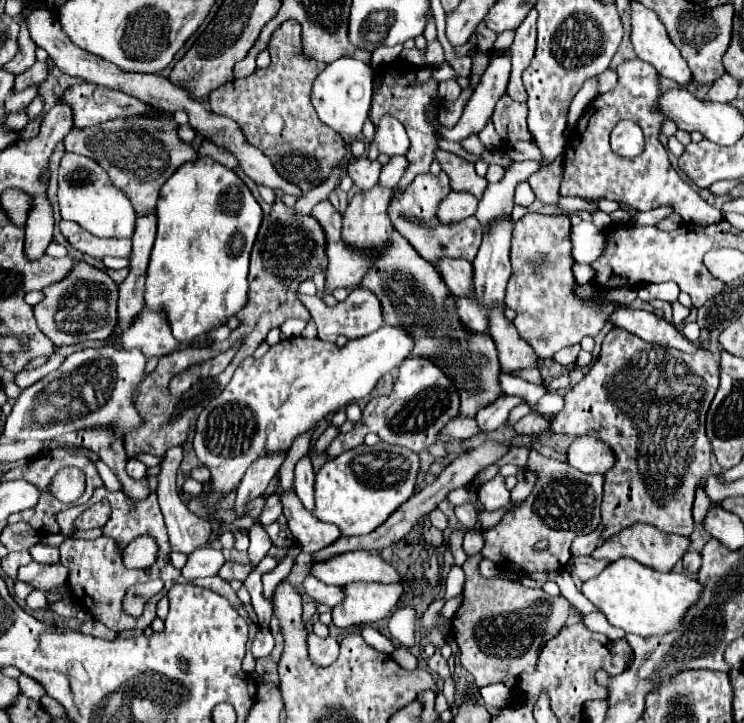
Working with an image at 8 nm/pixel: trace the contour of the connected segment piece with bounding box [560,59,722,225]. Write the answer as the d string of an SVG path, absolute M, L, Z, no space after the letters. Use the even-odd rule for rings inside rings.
M640 59L624 61L618 69L618 85L602 93L594 99L594 103L580 117L578 125L568 137L564 149L564 179L560 187L560 195L578 195L582 199L598 199L606 197L612 201L624 201L638 211L650 211L660 205L672 205L674 213L678 213L686 223L696 225L712 225L722 221L720 209L708 205L668 161L668 151L660 145L660 125L664 117L654 113L656 99L660 97L658 89L658 73ZM630 119L640 125L646 139L646 149L642 155L634 159L620 159L612 155L610 149L610 133L618 121Z

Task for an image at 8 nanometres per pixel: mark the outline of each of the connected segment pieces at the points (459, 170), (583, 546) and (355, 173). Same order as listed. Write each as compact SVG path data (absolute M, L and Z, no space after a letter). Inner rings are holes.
M442 149L436 151L436 159L442 165L442 171L446 171L446 175L450 177L450 187L454 191L470 191L478 199L482 197L482 191L486 187L486 179L476 175L474 163L470 163L454 153L442 151Z
M596 529L594 533L590 535L584 535L584 537L576 537L572 547L570 547L570 553L572 555L592 555L592 551L596 549L598 545L598 537L600 537L600 529Z
M360 157L356 161L352 161L348 165L348 175L354 181L356 187L360 187L362 191L372 189L378 183L378 175L380 175L382 167L378 161L368 161L366 157Z

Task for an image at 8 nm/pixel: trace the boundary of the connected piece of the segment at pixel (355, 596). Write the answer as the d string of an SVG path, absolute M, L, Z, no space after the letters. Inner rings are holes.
M348 583L342 587L344 603L332 609L332 623L346 629L380 621L394 609L402 591L404 589L398 583Z

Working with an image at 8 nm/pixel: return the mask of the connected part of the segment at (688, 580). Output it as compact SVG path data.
M630 557L608 563L600 575L582 583L584 597L606 615L610 625L640 637L662 635L676 629L688 607L700 597L700 591L702 585L686 573L660 573Z

